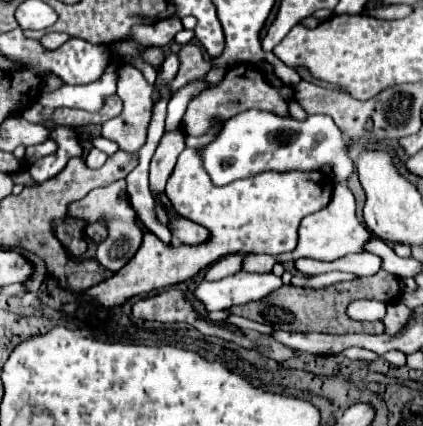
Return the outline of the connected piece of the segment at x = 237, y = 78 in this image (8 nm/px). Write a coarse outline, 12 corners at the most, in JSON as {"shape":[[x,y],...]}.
{"shape":[[253,64],[227,70],[219,86],[189,102],[191,136],[249,110],[289,114],[279,90]]}

